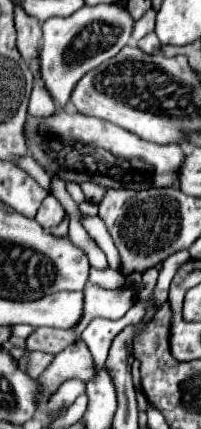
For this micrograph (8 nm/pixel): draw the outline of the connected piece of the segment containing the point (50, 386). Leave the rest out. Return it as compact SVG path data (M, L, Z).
M79 338L71 348L65 348L55 356L55 360L49 364L49 368L41 374L39 382L43 384L43 394L39 398L41 404L47 402L47 398L65 382L71 378L81 378L81 380L91 380L95 376L93 368L93 358L87 348L87 344Z

